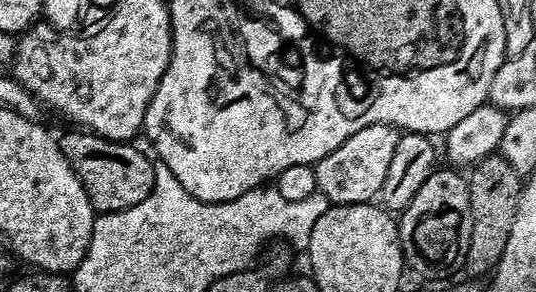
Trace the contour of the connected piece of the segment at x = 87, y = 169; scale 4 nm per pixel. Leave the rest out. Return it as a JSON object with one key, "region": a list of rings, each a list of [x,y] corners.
{"region":[[[86,129],[71,130],[75,131],[67,131],[58,136],[59,148],[61,153],[65,153],[73,173],[77,173],[96,212],[129,209],[133,205],[141,205],[141,201],[149,197],[153,189],[155,163],[147,160],[145,152],[131,147],[135,145],[127,141],[103,139]]]}

